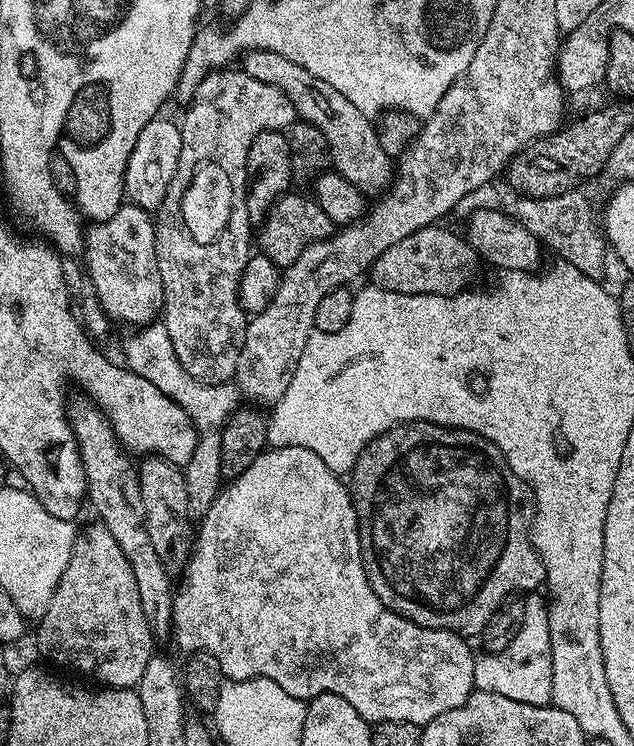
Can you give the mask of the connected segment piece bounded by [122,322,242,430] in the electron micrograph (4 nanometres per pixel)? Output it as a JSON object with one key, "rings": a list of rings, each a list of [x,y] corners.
{"rings":[[[153,322],[135,329],[136,332],[124,344],[123,363],[134,374],[146,378],[146,382],[158,386],[166,398],[178,402],[186,414],[194,422],[198,430],[216,430],[236,411],[242,397],[235,383],[203,384],[196,380],[178,362],[178,354],[174,354],[174,342],[170,342],[170,334],[162,322]]]}

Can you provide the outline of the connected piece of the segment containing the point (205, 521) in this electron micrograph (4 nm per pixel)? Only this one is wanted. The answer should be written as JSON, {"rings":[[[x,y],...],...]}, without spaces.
{"rings":[[[298,446],[289,448],[272,448],[260,453],[242,474],[238,474],[229,486],[221,487],[216,501],[202,517],[200,537],[194,540],[194,549],[187,561],[185,580],[178,584],[178,591],[172,598],[172,627],[174,641],[185,652],[204,651],[214,654],[220,661],[223,674],[228,680],[252,680],[254,677],[266,677],[282,686],[286,694],[305,702],[322,693],[334,693],[346,698],[358,714],[367,720],[369,725],[383,724],[385,720],[401,720],[407,724],[423,726],[438,718],[438,714],[446,714],[446,710],[454,710],[466,702],[468,695],[474,691],[474,662],[476,656],[467,639],[457,636],[455,632],[447,632],[441,628],[423,628],[396,612],[384,607],[384,603],[374,594],[364,569],[364,559],[360,549],[360,519],[356,517],[356,507],[352,504],[352,493],[349,485],[344,484],[337,473],[332,472],[314,454],[314,450],[306,450]]]}

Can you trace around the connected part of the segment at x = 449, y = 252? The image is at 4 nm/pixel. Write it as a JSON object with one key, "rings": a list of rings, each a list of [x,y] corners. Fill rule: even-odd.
{"rings":[[[429,226],[422,230],[414,230],[402,238],[402,242],[394,242],[390,250],[386,250],[371,265],[370,272],[376,275],[375,287],[385,288],[407,296],[452,296],[463,292],[472,280],[472,271],[478,265],[476,251],[468,245],[467,239],[444,226]]]}

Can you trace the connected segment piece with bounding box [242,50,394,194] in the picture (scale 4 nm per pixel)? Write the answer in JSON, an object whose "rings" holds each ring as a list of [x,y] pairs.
{"rings":[[[254,50],[243,53],[242,60],[244,60],[243,72],[250,78],[258,78],[258,82],[266,82],[270,86],[282,90],[282,94],[286,94],[286,98],[290,98],[290,102],[296,107],[297,117],[301,121],[312,123],[325,135],[331,156],[330,164],[335,171],[345,176],[353,186],[365,194],[383,193],[391,185],[394,179],[393,157],[388,156],[386,150],[382,150],[382,142],[376,133],[376,124],[365,112],[358,110],[358,106],[354,106],[354,102],[350,102],[350,98],[338,94],[338,90],[334,90],[334,86],[322,82],[322,78],[314,78],[314,74],[310,74],[302,66],[298,66],[298,62],[290,62],[290,58],[286,58],[282,54],[274,54],[270,50]]]}

